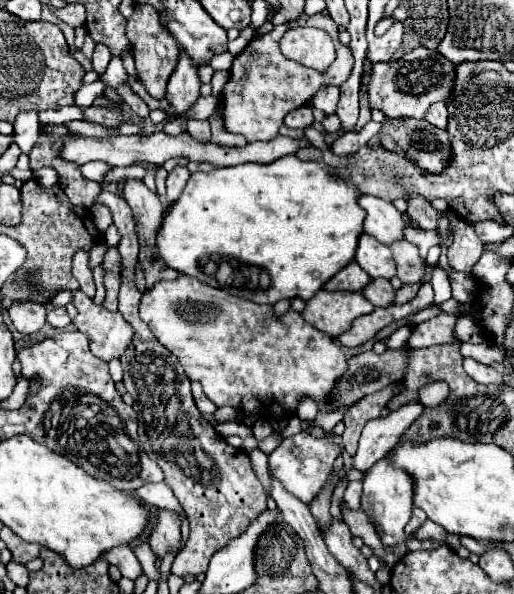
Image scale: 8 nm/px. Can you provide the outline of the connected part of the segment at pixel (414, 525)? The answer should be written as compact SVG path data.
M416 507L416 509L412 511L412 519L410 519L410 523L406 525L406 533L412 535L412 533L414 533L414 531L416 531L416 529L426 521L426 519L428 519L428 517L426 517L426 515Z

